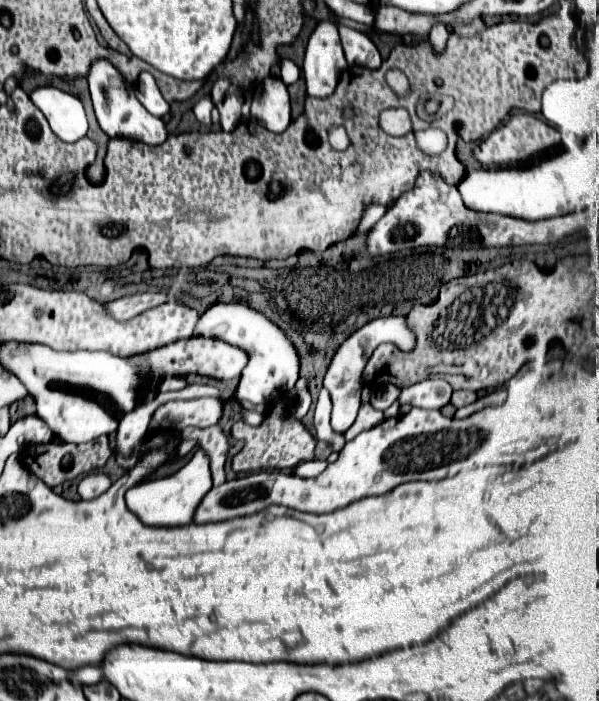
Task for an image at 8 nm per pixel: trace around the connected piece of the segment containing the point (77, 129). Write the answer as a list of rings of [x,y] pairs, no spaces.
[[[45,86],[31,94],[31,102],[45,114],[53,134],[63,142],[77,142],[87,134],[87,116],[77,96]]]

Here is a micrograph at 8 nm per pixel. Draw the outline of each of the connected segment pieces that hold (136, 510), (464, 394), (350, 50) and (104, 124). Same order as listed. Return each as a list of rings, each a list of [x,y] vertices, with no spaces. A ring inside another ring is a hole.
[[[203,450],[195,452],[189,464],[185,464],[179,472],[167,476],[167,478],[157,478],[157,480],[147,480],[141,486],[135,486],[127,490],[125,501],[127,508],[145,524],[145,526],[174,527],[193,524],[193,514],[197,506],[201,504],[201,498],[211,490],[211,472],[209,472],[209,458],[205,456]]]
[[[457,390],[457,392],[453,392],[451,404],[453,404],[455,408],[461,408],[461,406],[471,404],[471,402],[475,402],[475,400],[477,400],[477,394],[475,394],[473,390]]]
[[[339,26],[339,34],[341,34],[341,44],[343,44],[343,52],[345,52],[349,66],[357,64],[357,66],[365,66],[371,70],[381,66],[379,50],[363,32],[351,30],[347,26]]]
[[[107,60],[93,62],[87,78],[89,78],[89,90],[91,90],[91,100],[93,100],[93,108],[95,108],[95,114],[97,114],[97,122],[109,138],[129,138],[129,140],[145,142],[145,144],[151,144],[151,146],[163,144],[167,140],[169,132],[167,132],[165,122],[161,118],[151,116],[141,106],[141,102],[135,98],[133,88],[127,86],[123,76]]]

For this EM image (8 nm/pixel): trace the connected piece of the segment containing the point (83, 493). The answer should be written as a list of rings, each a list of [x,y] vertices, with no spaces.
[[[89,474],[79,482],[77,488],[81,500],[92,500],[99,496],[99,474]]]

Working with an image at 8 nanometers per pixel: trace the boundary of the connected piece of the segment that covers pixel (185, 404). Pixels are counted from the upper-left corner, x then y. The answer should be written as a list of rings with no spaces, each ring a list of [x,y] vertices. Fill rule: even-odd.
[[[197,398],[197,400],[171,400],[161,404],[153,420],[161,426],[161,420],[181,420],[181,424],[193,424],[197,428],[207,428],[217,424],[221,416],[223,402],[217,398]]]

